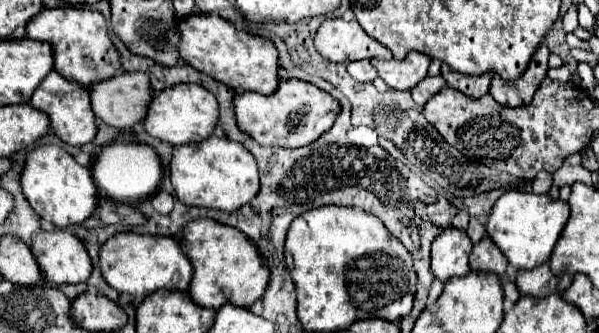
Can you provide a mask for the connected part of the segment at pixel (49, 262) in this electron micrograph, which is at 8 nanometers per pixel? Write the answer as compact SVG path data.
M37 230L31 238L31 252L47 282L77 284L91 276L91 258L83 242L71 232Z

